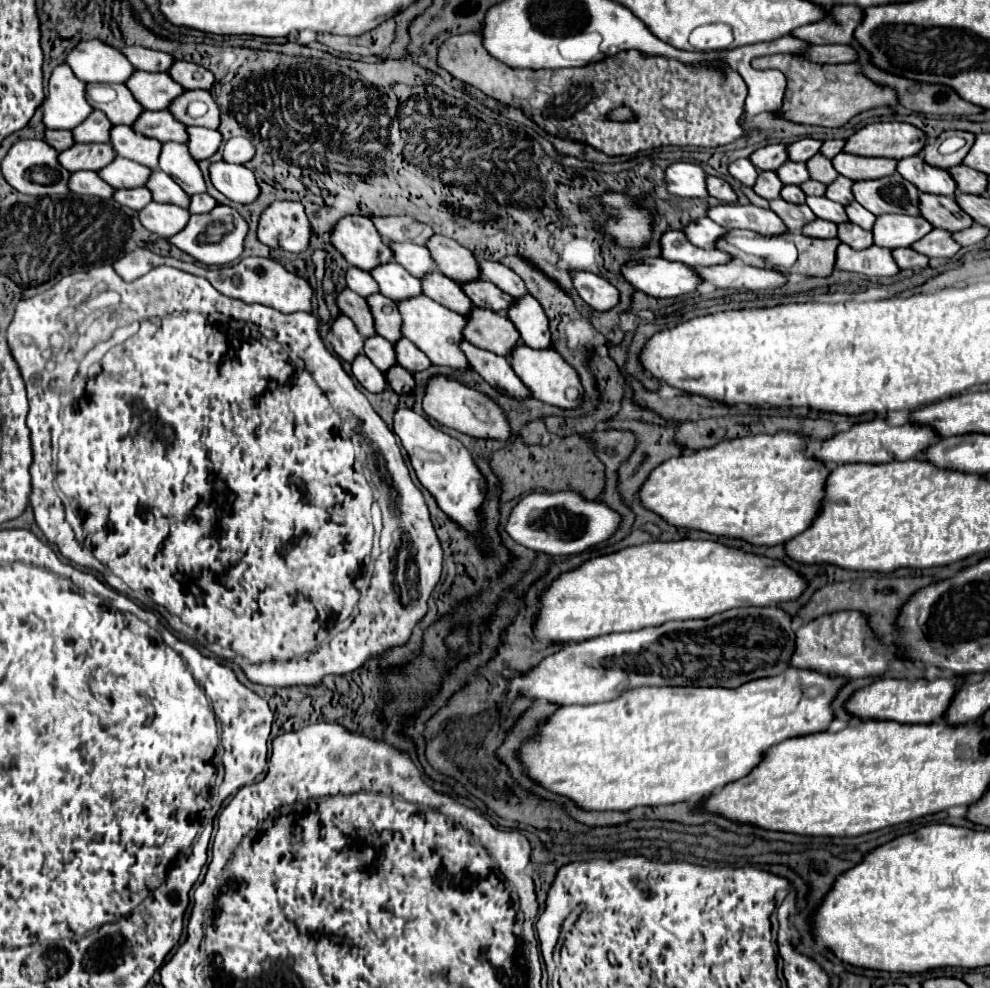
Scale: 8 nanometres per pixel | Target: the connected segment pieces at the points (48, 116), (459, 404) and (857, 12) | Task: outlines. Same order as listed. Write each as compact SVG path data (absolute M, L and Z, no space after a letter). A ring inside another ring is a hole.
M57 65L47 85L43 125L47 129L73 129L83 123L91 111L85 99L85 83L81 83L69 67Z
M435 375L435 377L429 379L427 389L425 389L425 397L423 397L423 411L425 411L429 417L437 419L439 423L443 423L443 425L447 425L447 427L453 427L453 429L457 429L457 431L461 431L461 433L473 435L473 437L493 437L493 439L499 439L499 441L507 441L509 435L511 435L511 433L509 433L509 423L507 423L503 411L501 411L487 395L477 393L475 389L469 389L467 385L463 385L463 383L459 383L459 381L451 379L451 377L445 377L445 375ZM467 399L473 399L473 401L477 401L479 405L487 407L491 413L495 413L495 421L493 421L495 425L483 425L483 423L475 417L475 413L469 409L469 405L465 403Z
M833 5L827 9L827 15L819 23L809 23L797 27L791 35L805 39L813 45L831 45L831 43L853 43L853 31L861 23L863 11L853 5Z

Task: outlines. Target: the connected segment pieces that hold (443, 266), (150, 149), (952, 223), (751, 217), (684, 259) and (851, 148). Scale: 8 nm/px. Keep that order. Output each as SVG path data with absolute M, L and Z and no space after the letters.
M433 235L427 239L425 247L429 249L429 253L433 253L437 269L449 279L457 283L467 283L479 277L475 255L469 249L461 247L457 241L443 235Z
M117 125L109 131L109 139L113 145L113 151L117 157L131 159L135 163L141 163L149 169L157 167L161 143L157 139L147 139L139 133L135 133L127 125Z
M921 193L919 199L919 213L939 229L945 229L949 233L963 231L973 225L973 219L961 211L961 207L953 201L953 197L941 197L941 195L929 195Z
M715 205L707 209L707 217L725 229L749 229L759 235L781 235L787 231L785 223L771 209L755 205Z
M665 231L659 239L661 243L661 257L669 261L685 263L687 267L705 267L705 265L717 265L717 263L729 263L729 255L723 251L717 251L715 247L699 249L691 245L683 231Z
M871 123L853 133L843 151L861 157L905 159L917 155L925 145L925 135L909 123Z

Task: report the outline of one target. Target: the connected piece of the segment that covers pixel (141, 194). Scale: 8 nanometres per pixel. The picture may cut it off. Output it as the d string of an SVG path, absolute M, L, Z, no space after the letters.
M137 187L137 189L119 189L113 193L113 199L121 205L127 205L133 211L141 211L151 201L151 195L147 187Z

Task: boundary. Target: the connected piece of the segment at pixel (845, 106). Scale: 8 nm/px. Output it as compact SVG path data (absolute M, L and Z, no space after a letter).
M767 55L753 59L753 69L779 69L787 77L785 99L781 109L777 111L777 117L791 123L841 127L861 111L883 105L897 105L895 91L865 79L857 63L819 65L801 59L801 55Z

